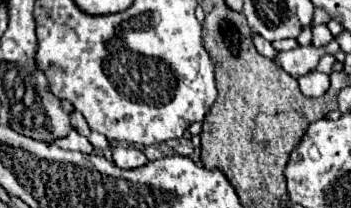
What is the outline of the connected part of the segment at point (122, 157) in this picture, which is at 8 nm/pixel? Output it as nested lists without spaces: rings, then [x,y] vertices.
[[[119,144],[117,148],[113,148],[113,160],[119,168],[125,168],[125,170],[139,168],[139,166],[145,166],[149,162],[147,156],[139,148],[125,146],[125,144]]]

